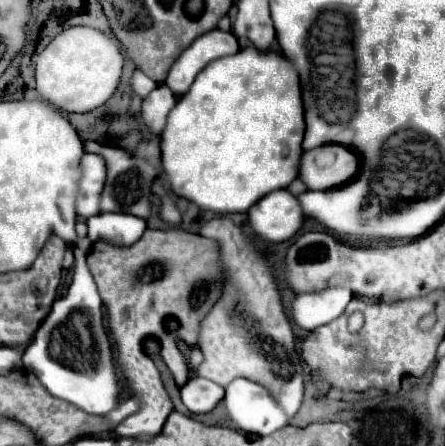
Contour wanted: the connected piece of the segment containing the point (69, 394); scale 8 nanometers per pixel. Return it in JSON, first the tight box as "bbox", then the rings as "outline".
{"bbox":[22,248,118,414],"outline":[[[74,248],[74,280],[68,294],[52,304],[34,340],[22,354],[24,368],[32,370],[40,384],[56,398],[62,398],[88,414],[106,414],[118,404],[118,382],[112,362],[112,348],[104,330],[102,300],[86,266],[86,252]]]}

